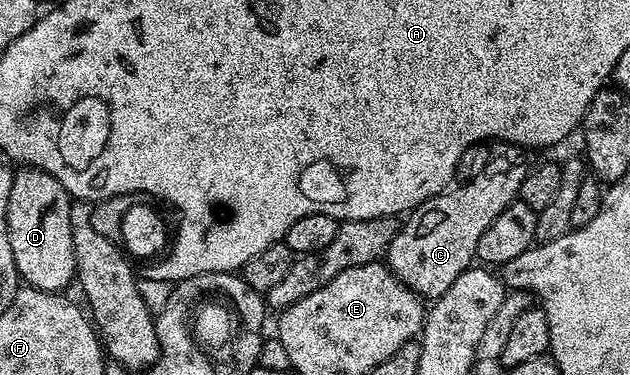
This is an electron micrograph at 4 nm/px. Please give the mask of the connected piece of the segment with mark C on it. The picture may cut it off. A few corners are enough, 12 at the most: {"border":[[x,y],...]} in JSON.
{"border":[[502,145],[415,207],[384,262],[423,300],[476,259],[531,160]]}

